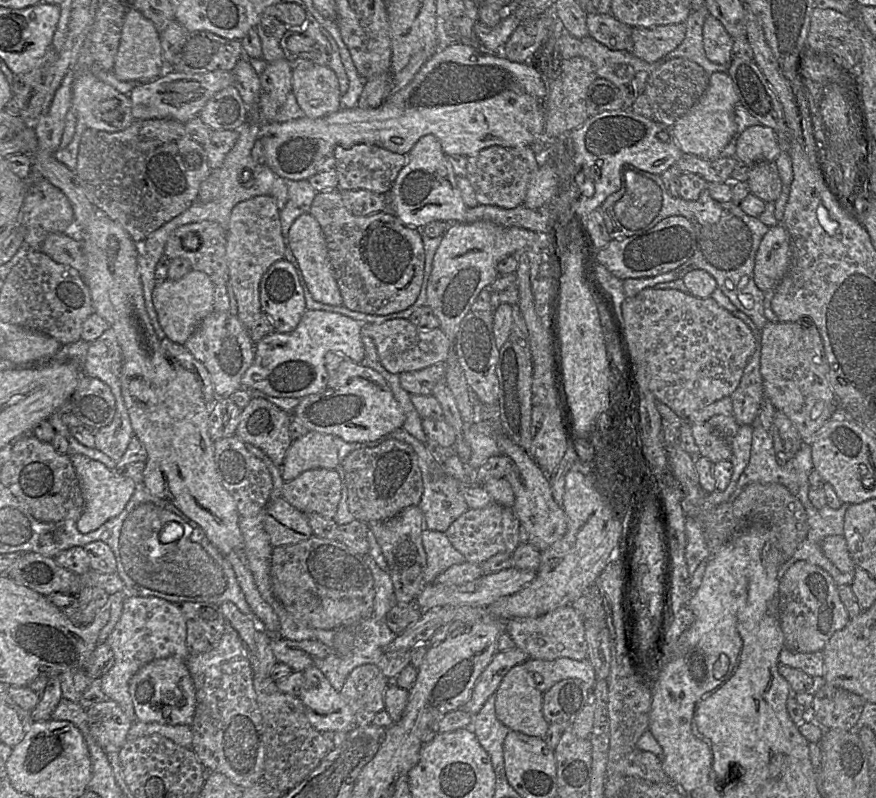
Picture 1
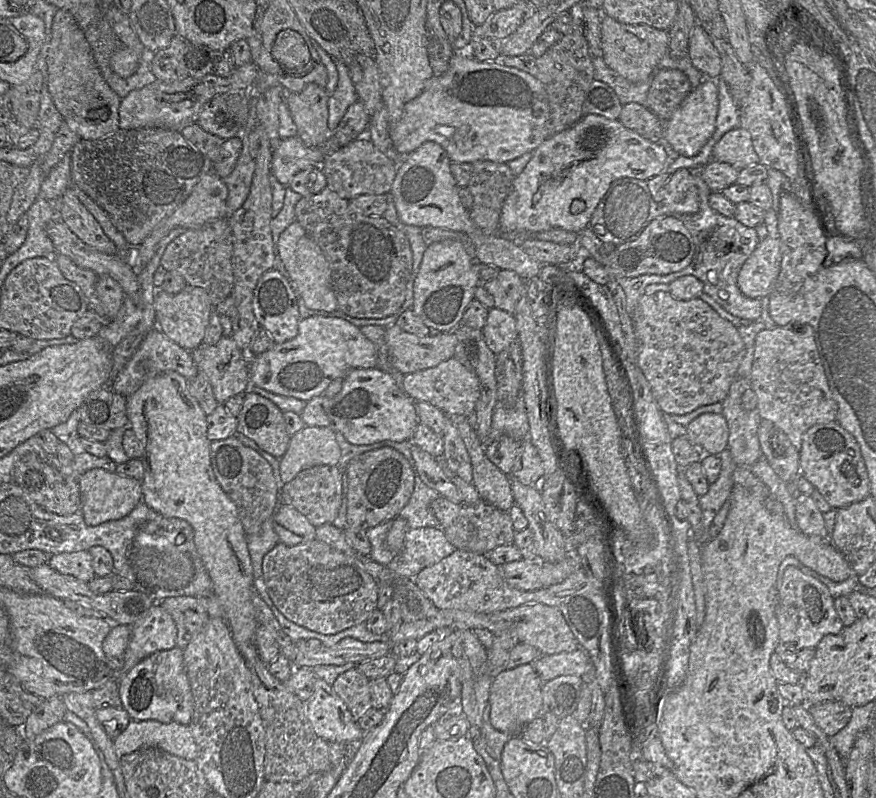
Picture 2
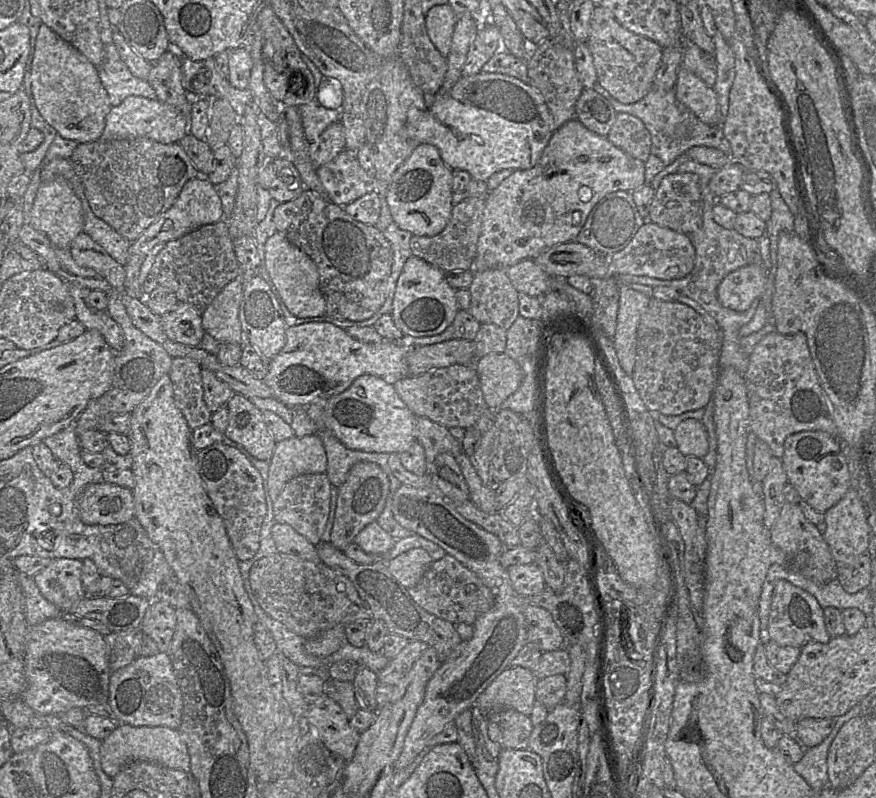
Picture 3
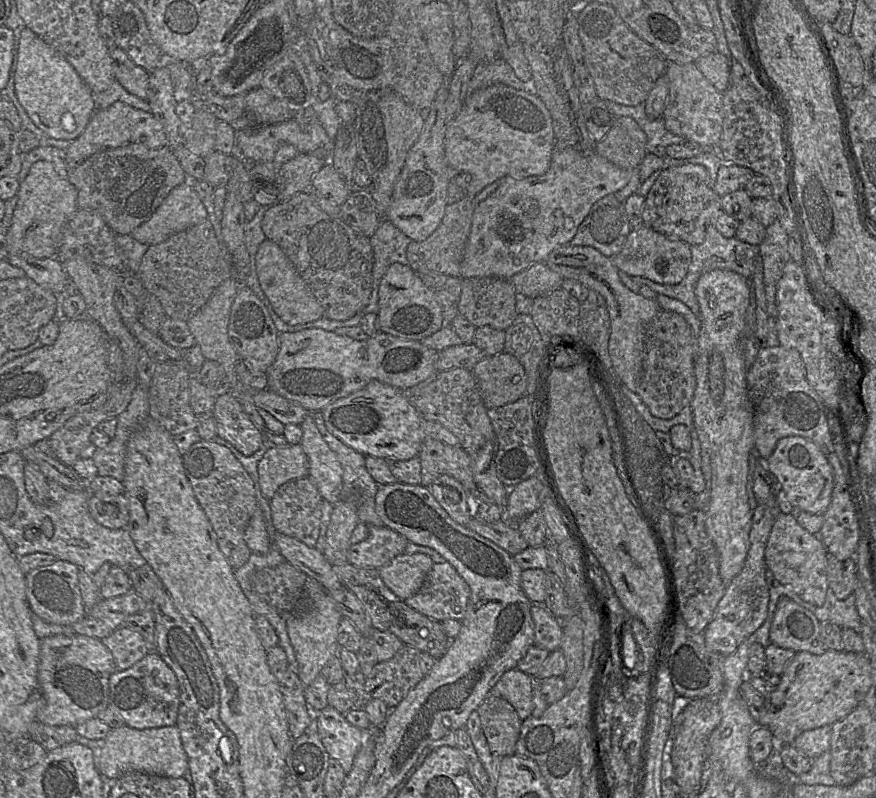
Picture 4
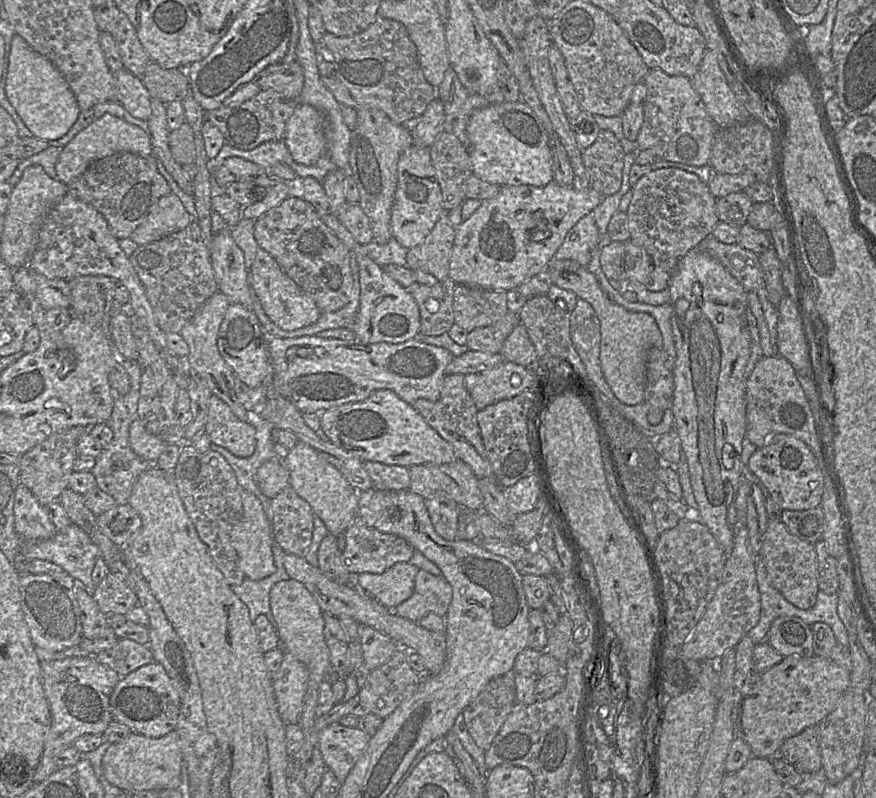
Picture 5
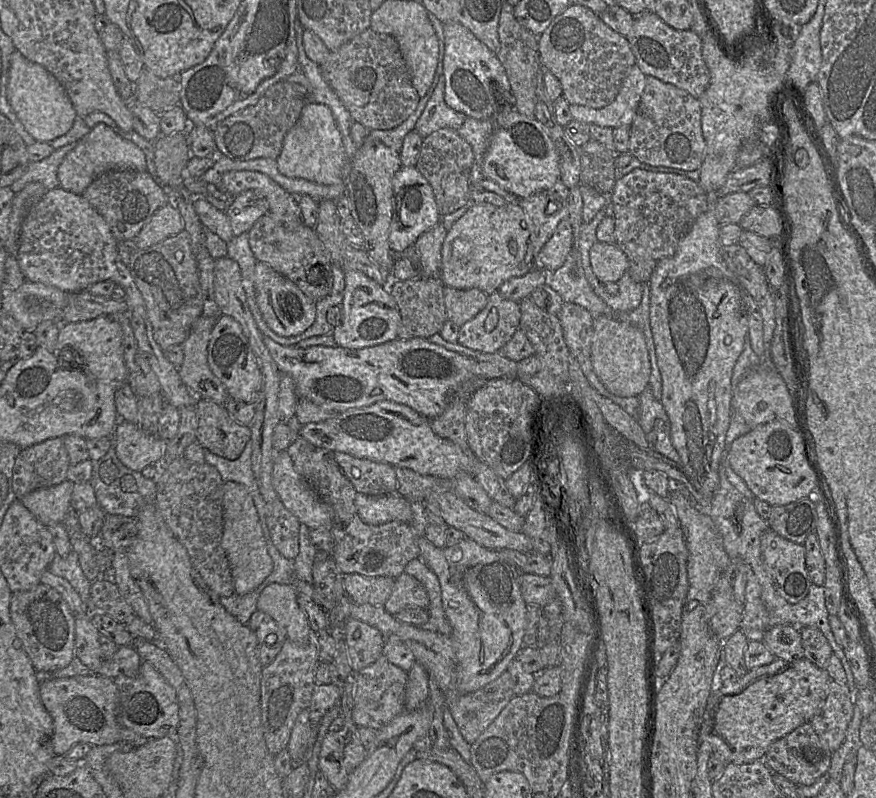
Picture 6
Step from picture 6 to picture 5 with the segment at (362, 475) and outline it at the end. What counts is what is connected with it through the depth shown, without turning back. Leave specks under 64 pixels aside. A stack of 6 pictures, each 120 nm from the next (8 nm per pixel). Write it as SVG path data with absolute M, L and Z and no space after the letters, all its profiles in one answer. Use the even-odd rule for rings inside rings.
M364 461L364 468L371 479L372 489L400 491L408 490L409 488L410 476L408 467Z

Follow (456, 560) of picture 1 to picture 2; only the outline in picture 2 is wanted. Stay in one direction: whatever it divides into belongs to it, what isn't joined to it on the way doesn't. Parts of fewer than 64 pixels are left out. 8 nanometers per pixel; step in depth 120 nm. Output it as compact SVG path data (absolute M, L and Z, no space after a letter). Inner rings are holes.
M441 527L410 529L405 534L402 551L388 567L399 576L414 579L422 569L438 563L455 550Z

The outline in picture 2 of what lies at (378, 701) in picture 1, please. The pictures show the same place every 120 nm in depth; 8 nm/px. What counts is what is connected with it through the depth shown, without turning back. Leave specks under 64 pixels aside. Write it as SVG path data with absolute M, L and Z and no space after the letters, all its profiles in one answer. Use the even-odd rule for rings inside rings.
M353 668L341 674L332 684L335 692L346 703L356 721L372 708L370 682L370 678L357 668Z

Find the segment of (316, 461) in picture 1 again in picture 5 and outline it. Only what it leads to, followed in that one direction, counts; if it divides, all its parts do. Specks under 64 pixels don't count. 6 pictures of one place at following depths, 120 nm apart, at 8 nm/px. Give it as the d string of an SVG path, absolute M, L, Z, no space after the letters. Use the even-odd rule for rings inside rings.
M277 455L264 462L257 470L257 484L269 500L291 488L289 478L288 470L282 465L282 458Z

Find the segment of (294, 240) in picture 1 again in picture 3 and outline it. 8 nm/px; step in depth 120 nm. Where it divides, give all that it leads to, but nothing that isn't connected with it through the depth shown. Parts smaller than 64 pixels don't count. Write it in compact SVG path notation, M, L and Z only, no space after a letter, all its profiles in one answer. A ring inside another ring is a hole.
M275 232L264 245L263 266L260 276L267 280L275 292L280 306L297 318L313 318L326 315L326 302L319 289L319 273L314 261L300 248L289 242L282 232Z

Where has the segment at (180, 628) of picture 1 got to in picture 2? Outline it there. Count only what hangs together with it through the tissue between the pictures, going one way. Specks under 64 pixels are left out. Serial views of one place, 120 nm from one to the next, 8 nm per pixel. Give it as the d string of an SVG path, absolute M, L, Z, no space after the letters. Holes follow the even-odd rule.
M154 603L130 625L131 634L125 652L124 666L116 671L117 682L141 660L159 651L176 647L177 628L171 615Z

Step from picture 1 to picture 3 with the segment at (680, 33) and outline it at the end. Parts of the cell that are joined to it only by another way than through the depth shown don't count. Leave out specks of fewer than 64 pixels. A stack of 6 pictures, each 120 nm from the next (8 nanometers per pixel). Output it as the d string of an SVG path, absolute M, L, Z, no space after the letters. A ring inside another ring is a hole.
M597 5L593 12L588 47L598 82L614 99L631 104L641 100L651 90L664 49L653 40L623 27L602 5Z

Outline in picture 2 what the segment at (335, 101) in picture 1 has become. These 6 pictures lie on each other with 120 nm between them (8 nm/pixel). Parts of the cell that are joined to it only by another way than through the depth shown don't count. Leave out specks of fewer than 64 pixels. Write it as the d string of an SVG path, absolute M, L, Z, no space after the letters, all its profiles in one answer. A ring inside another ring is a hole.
M307 84L299 92L285 92L298 135L306 146L320 146L330 136L328 98L325 87Z

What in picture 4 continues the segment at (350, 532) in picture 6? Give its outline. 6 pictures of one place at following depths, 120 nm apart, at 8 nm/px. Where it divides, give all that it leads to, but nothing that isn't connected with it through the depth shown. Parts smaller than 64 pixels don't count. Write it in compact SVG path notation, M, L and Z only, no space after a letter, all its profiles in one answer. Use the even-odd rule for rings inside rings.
M385 526L367 527L367 538L349 548L348 563L358 568L380 569L404 553L408 541L402 535Z

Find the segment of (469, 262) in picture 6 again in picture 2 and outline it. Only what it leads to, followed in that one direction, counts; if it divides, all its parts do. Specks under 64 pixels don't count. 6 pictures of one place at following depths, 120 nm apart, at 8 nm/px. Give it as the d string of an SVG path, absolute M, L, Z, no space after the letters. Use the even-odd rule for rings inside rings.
M595 114L583 115L573 126L550 135L533 151L524 170L514 178L512 189L501 207L498 233L540 232L552 228L579 233L589 225L596 207L613 182L619 182L620 178L647 181L665 172L669 164L669 155L662 143L645 139L637 132L626 128L618 119L610 120ZM575 200L585 203L585 209L577 214L570 211Z

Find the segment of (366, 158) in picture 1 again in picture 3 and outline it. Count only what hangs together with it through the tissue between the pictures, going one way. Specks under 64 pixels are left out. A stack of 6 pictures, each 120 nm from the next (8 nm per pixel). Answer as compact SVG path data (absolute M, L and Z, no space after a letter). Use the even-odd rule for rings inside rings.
M353 150L340 151L316 173L327 199L343 207L375 189L375 178L361 167Z

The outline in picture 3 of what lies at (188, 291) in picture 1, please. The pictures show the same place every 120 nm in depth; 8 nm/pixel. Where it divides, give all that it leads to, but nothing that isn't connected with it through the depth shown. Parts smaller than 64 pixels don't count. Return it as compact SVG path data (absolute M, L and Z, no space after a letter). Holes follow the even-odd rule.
M177 302L175 309L160 318L167 337L179 344L198 346L205 335L202 326L203 310L193 304Z

